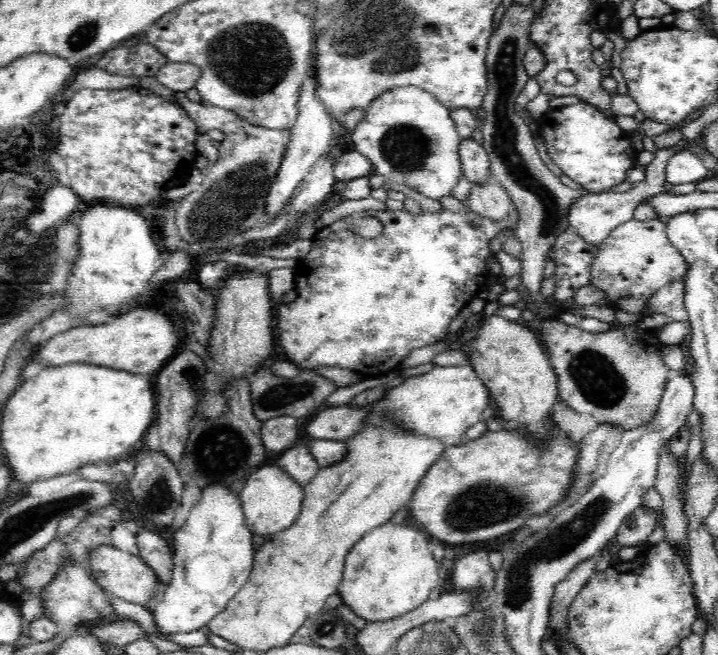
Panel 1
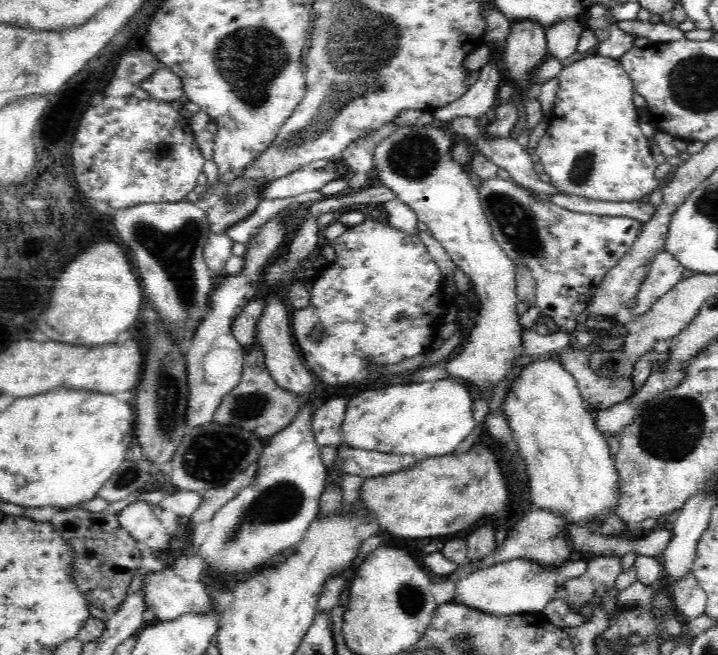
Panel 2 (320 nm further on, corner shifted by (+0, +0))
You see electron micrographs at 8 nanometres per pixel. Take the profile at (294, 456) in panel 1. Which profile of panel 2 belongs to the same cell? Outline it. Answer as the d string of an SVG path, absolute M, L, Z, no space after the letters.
M337 397L327 400L315 410L312 431L318 447L335 446L343 442L342 428L350 398Z

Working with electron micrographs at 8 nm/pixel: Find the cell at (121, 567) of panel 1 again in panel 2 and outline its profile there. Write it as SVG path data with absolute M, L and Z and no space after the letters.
M164 567L148 574L142 595L144 595L144 601L146 601L146 609L152 610L155 617L162 622L164 620L176 620L178 616L184 616L184 614L208 614L208 612L212 612L212 608L216 604L205 583L182 579L174 573L172 567Z

